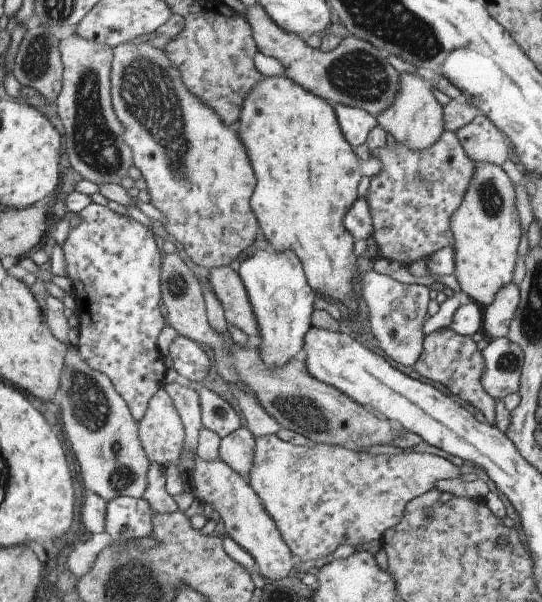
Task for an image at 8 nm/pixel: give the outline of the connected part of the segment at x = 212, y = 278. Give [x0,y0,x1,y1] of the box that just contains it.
[206,266,256,340]

